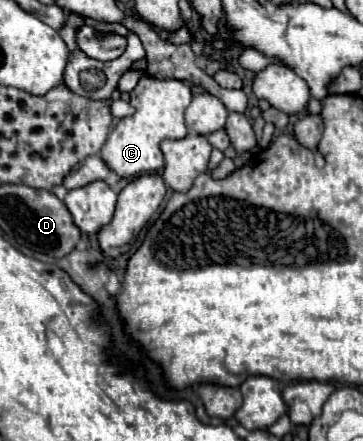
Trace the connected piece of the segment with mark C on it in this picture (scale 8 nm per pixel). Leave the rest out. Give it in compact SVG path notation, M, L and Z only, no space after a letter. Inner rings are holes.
M142 76L136 88L130 92L130 106L134 108L132 116L122 118L108 140L100 150L100 158L108 164L112 172L120 178L132 178L146 172L156 172L164 164L164 156L160 152L160 142L164 138L178 140L186 136L184 110L192 102L190 84L184 80L154 80L152 76Z

